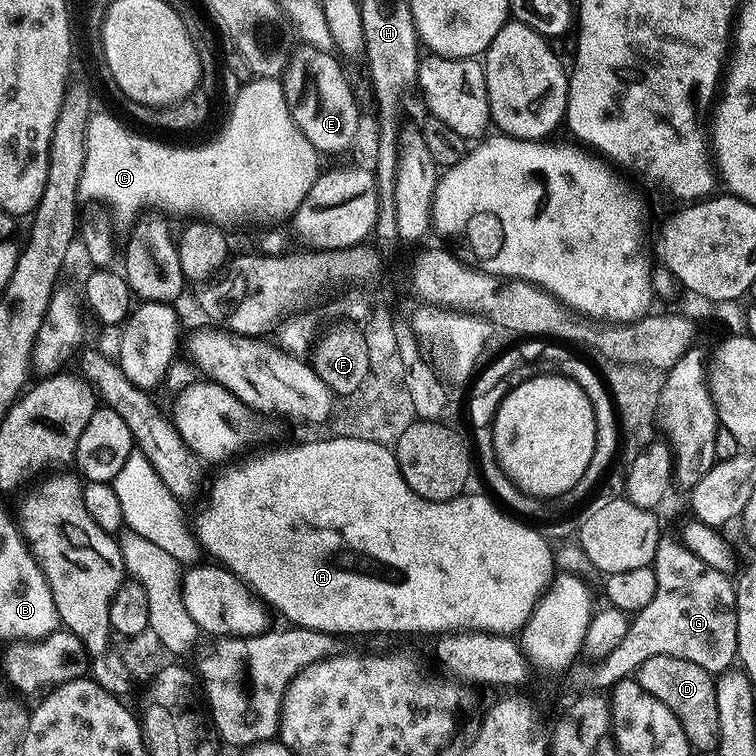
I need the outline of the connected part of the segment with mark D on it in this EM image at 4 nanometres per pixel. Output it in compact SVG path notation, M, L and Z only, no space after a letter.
M658 654L658 658L646 658L646 662L636 668L634 678L638 686L646 690L646 694L654 694L658 702L663 702L665 706L670 706L670 710L674 710L674 718L682 722L682 730L686 730L688 743L697 753L711 753L719 745L717 681L713 673L702 670L702 666L694 666L694 662Z

